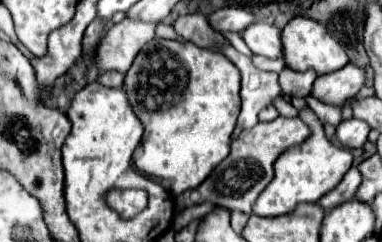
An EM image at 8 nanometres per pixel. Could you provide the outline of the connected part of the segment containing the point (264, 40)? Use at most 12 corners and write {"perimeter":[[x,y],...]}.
{"perimeter":[[256,22],[242,32],[254,54],[282,58],[280,28]]}

